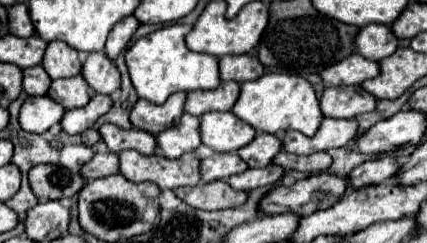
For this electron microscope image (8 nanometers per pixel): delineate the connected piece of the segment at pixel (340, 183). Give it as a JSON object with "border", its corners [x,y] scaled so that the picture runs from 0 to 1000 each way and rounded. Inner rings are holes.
{"border":[[[740,712],[693,745],[679,770],[646,770],[618,802],[609,868],[618,885],[651,885],[689,868],[698,885],[731,885],[731,868],[782,844],[815,778],[815,728],[782,712]]]}

